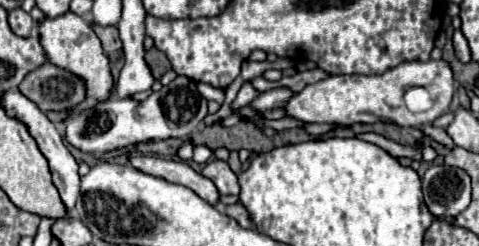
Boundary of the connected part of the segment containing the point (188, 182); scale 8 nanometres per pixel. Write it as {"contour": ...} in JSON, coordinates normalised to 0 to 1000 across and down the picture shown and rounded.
{"contour":[[[301,626],[271,634],[267,650],[271,650],[271,667],[284,691],[292,691],[301,707],[317,707],[317,715],[330,715],[330,724],[351,732],[359,748],[388,756],[401,780],[409,780],[422,813],[430,813],[438,829],[455,821],[455,772],[451,772],[451,756],[430,715],[413,707],[392,667],[384,667],[380,650],[347,650],[347,642],[301,634]]]}

